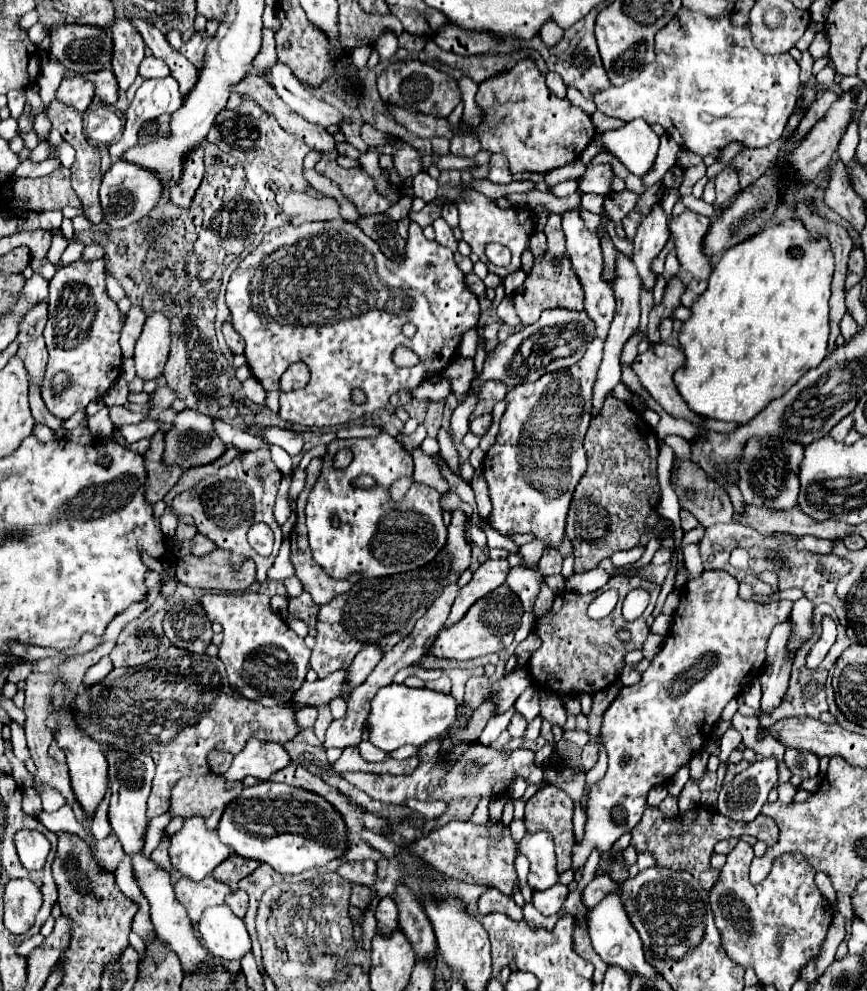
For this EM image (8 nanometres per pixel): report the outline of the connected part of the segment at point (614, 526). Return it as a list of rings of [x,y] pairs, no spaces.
[[[609,393],[603,401],[603,407],[599,415],[591,419],[589,431],[585,435],[585,451],[587,451],[587,471],[579,479],[579,485],[573,493],[569,517],[567,517],[567,539],[573,543],[573,555],[575,555],[575,573],[591,571],[599,565],[601,559],[611,557],[615,551],[631,549],[639,543],[641,535],[655,532],[657,539],[664,540],[673,535],[674,528],[665,529],[662,526],[662,517],[657,516],[655,527],[647,526],[647,517],[651,513],[657,513],[659,501],[661,501],[661,487],[657,479],[657,455],[659,455],[659,441],[653,431],[653,427],[647,425],[647,421],[625,401],[619,401]]]

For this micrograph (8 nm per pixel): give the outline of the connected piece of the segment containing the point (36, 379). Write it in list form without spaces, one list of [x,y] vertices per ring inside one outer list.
[[[39,301],[21,319],[19,333],[15,339],[19,343],[17,357],[23,361],[27,369],[29,383],[35,383],[37,387],[41,387],[43,383],[47,365],[47,347],[43,341],[45,323],[47,323],[47,301]]]

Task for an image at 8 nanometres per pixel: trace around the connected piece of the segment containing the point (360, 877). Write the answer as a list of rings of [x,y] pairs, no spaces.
[[[363,861],[363,863],[343,863],[337,871],[341,877],[345,877],[351,883],[373,887],[377,881],[377,865],[375,861]]]

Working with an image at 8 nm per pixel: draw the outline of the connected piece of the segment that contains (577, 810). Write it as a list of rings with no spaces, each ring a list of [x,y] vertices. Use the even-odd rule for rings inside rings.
[[[580,800],[574,801],[574,805],[573,829],[576,840],[580,841],[584,834],[586,815],[581,807]]]

